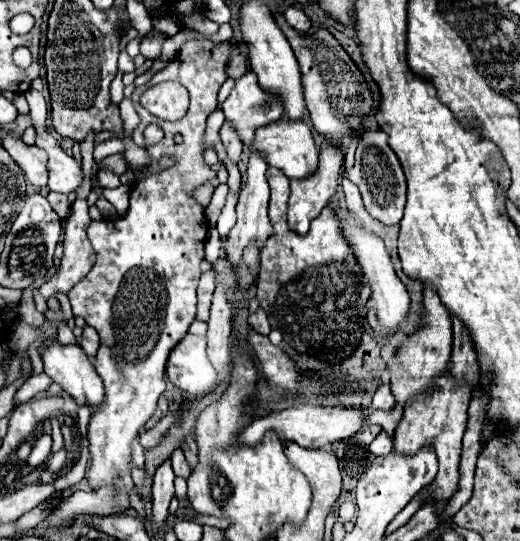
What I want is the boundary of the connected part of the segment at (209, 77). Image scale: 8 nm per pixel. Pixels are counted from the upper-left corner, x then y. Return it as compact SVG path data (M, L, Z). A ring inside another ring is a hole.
M188 40L168 68L134 90L132 100L140 114L140 124L132 134L134 144L150 152L150 166L158 166L158 160L166 154L174 156L176 164L134 184L130 208L122 220L100 220L88 226L88 238L98 258L88 276L68 292L68 298L72 314L82 316L86 324L94 326L102 342L96 354L96 372L104 382L104 402L94 408L88 426L92 466L88 468L86 482L92 490L120 484L120 472L130 470L130 444L154 414L158 396L166 388L164 366L168 354L194 322L196 286L208 224L202 206L192 200L190 192L216 176L216 172L204 164L202 138L206 118L218 106L218 90L228 78L228 60L228 44L212 46L210 40ZM166 80L176 80L190 92L188 114L178 122L160 120L138 102L144 90ZM152 122L164 128L164 140L148 146L144 142L144 130ZM174 134L182 134L184 142L180 146L174 144Z

